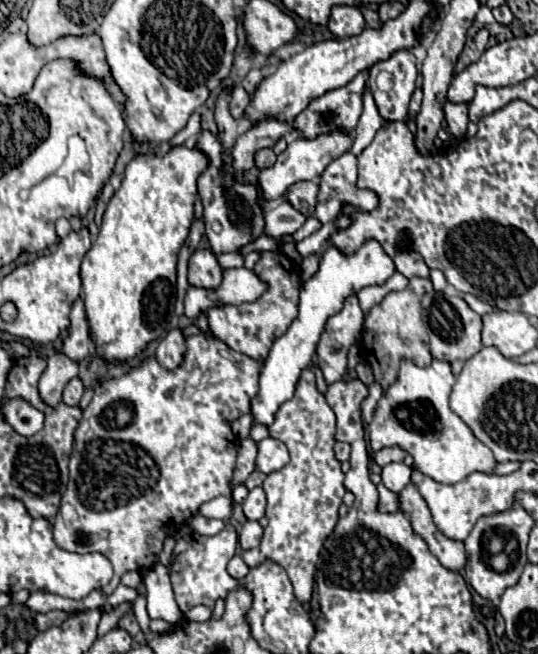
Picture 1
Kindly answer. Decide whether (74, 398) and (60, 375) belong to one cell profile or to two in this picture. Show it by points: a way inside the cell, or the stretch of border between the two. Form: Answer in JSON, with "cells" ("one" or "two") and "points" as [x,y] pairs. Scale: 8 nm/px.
{"cells":"two","points":[[62,401],[63,391],[66,387],[66,384],[68,384],[68,382],[70,382],[72,378],[79,377]]}

